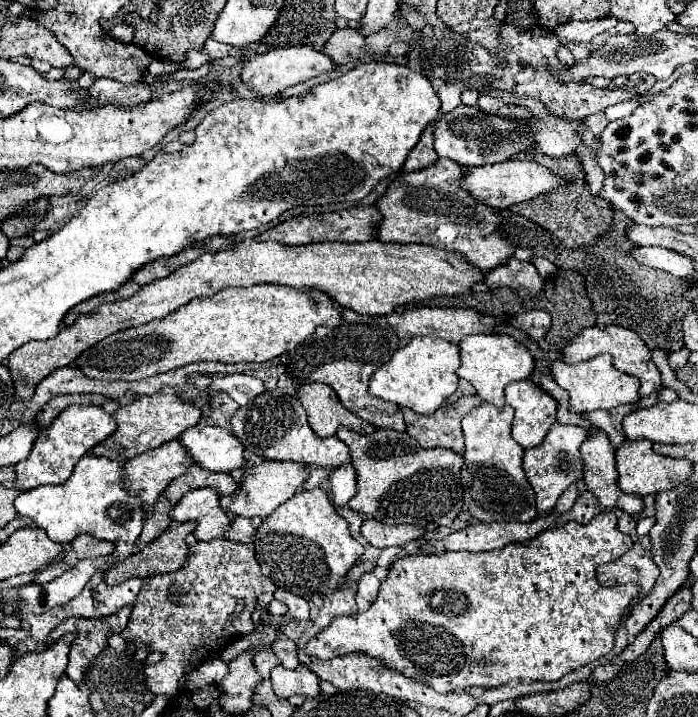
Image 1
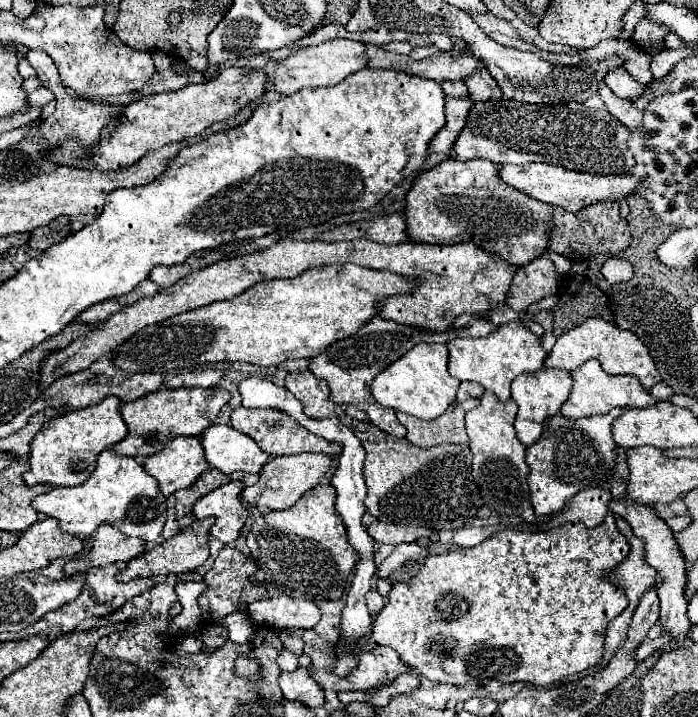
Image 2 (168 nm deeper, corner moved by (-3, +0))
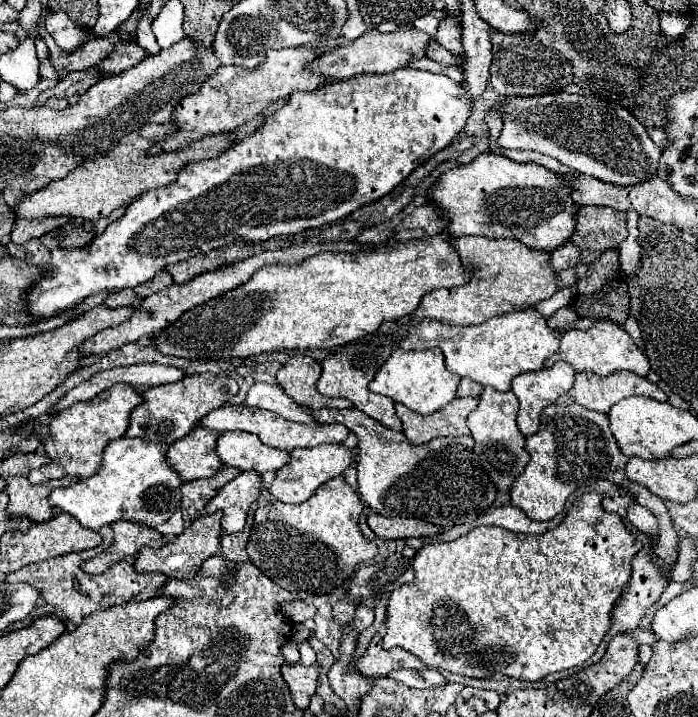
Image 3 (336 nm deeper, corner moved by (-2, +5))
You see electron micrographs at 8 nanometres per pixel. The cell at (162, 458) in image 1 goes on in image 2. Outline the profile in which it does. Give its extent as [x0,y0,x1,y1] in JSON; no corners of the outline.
[144,436,210,496]

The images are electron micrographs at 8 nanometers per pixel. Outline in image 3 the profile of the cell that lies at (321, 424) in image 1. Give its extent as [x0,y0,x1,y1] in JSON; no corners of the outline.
[277,355,353,411]

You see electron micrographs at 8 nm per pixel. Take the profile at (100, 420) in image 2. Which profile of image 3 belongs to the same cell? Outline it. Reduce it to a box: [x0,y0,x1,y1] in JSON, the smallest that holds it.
[29,385,141,483]

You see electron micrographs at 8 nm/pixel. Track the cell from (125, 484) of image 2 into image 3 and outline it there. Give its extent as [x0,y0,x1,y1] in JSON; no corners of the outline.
[49,437,181,529]

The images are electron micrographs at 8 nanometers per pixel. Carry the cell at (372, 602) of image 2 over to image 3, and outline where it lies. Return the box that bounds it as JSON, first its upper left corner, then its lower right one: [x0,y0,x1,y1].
[353,603,375,631]

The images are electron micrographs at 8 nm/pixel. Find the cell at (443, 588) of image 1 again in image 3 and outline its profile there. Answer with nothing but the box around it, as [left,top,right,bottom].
[383,493,641,681]

